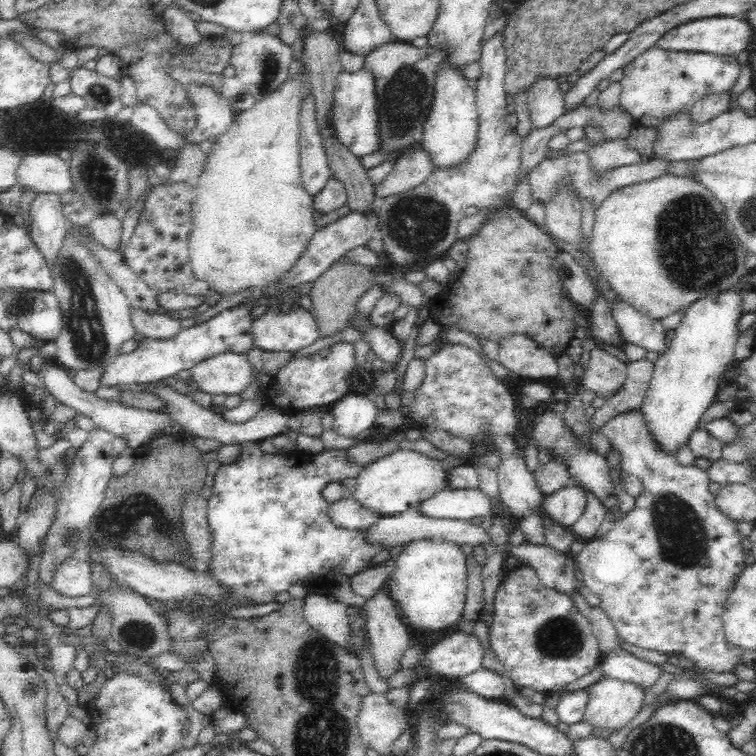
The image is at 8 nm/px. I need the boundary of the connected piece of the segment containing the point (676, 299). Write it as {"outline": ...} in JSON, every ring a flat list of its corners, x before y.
{"outline":[[668,173,620,187,610,193,595,212,590,249,599,272,618,297,654,320,664,318,700,298,741,285,750,273,745,265,748,253,742,243,738,242,734,228,728,224,720,202,694,179]]}

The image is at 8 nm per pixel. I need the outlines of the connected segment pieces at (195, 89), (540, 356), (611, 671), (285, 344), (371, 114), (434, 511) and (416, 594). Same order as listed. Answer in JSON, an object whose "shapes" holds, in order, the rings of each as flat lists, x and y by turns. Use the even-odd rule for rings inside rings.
{"shapes":[[[190,83,183,85,196,111,195,127,183,137,188,143,199,144,212,136,220,136,231,127,235,111,221,93,212,86]],[[507,334,499,338,497,361,532,381,558,375,557,356,538,346,528,334]],[[616,649,602,654,599,670,602,670,604,677,632,682,642,686,643,690,653,686,663,673,660,665,642,660,625,649]],[[271,306,252,322,254,347,265,351,297,351,319,337,312,313,303,307,280,311]],[[362,68,358,72,344,72,338,76,332,102,332,129,340,137,342,145,348,147,357,157,372,154,380,146,378,131,378,107,376,107,376,85,370,70]],[[448,488,425,498,417,508,424,516,467,520,490,515,490,501,484,492]],[[417,539,404,546,396,562,393,562,386,587,390,597,398,603,400,616,405,624,410,624,411,631,429,630,439,631,452,624,457,623,463,616,466,600,466,577,467,577,467,557,463,554,461,546,456,542,447,542,438,539]]]}

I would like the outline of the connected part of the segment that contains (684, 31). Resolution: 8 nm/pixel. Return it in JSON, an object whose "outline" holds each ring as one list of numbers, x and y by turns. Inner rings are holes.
{"outline":[[713,16,699,18,676,26,664,32,656,41,656,46,664,50,696,51,697,53,712,53,716,55,740,54,750,45,750,37,754,37,755,30,743,16]]}

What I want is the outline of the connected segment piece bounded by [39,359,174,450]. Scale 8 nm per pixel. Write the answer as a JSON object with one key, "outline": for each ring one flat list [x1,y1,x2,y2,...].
{"outline":[[53,359,44,360,40,366,40,376,44,380,46,392,50,392,58,403,73,408,80,414,90,417,94,421,94,425,102,428,115,436,127,438,128,447,136,449,142,444,146,444,156,436,170,432,170,423,172,417,162,411,145,410,144,408,136,408,126,406,116,402,115,399,100,398,94,392,86,391,74,383,73,377,68,373,68,369,53,361]]}

